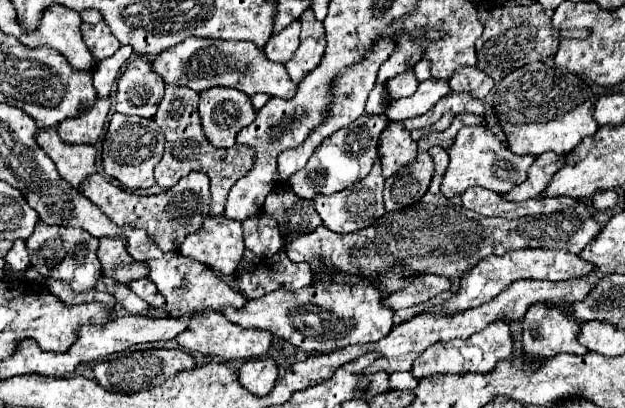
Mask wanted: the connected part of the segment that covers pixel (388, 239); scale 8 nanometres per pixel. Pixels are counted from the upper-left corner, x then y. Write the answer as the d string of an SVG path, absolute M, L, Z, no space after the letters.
M431 147L429 155L435 163L435 175L429 191L419 203L385 215L379 225L371 225L351 235L339 235L325 225L319 225L313 233L297 237L287 245L287 255L291 257L291 261L305 261L313 265L313 257L319 257L325 265L347 275L379 275L387 271L387 267L393 267L393 263L407 261L407 267L419 273L447 275L453 281L457 293L461 277L469 273L477 265L477 261L489 255L505 255L507 251L525 247L565 249L569 253L581 253L581 249L585 249L585 245L589 245L601 233L601 225L591 217L589 207L583 201L577 201L575 207L567 207L559 213L519 217L513 221L483 217L475 211L463 209L463 205L451 203L439 191L441 179L449 165L445 149Z

